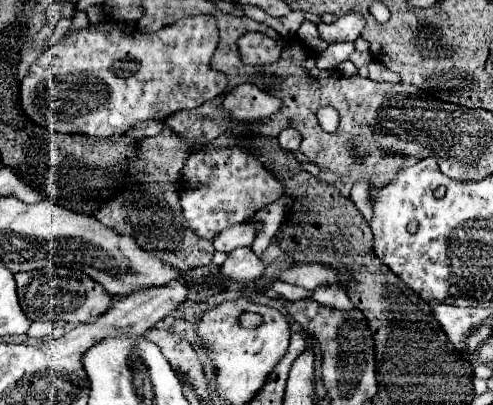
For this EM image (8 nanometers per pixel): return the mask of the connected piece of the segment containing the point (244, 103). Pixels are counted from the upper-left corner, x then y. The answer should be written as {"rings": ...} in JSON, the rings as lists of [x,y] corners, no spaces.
{"rings":[[[246,82],[236,86],[232,92],[228,92],[228,98],[224,98],[224,108],[236,120],[254,122],[278,112],[280,100],[270,96],[268,92],[262,92],[258,86]]]}

